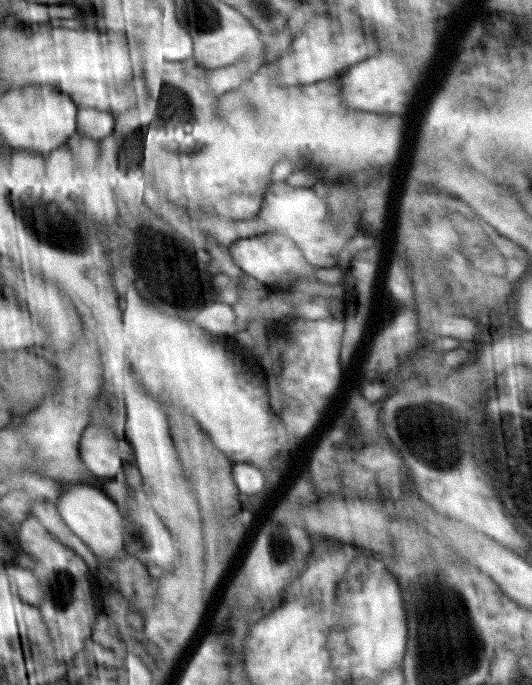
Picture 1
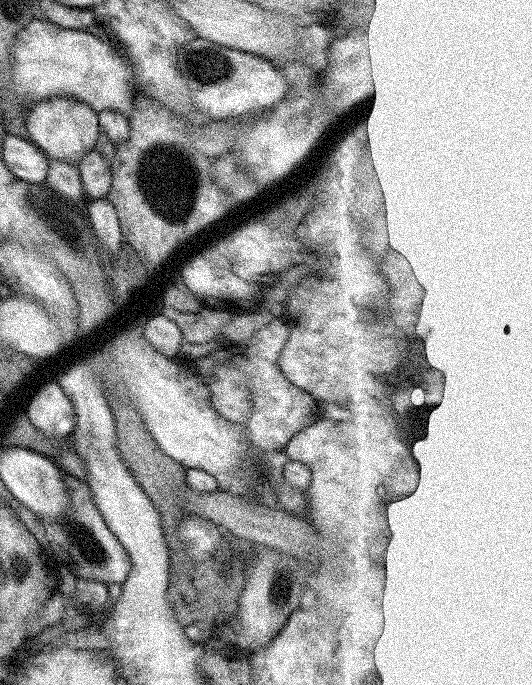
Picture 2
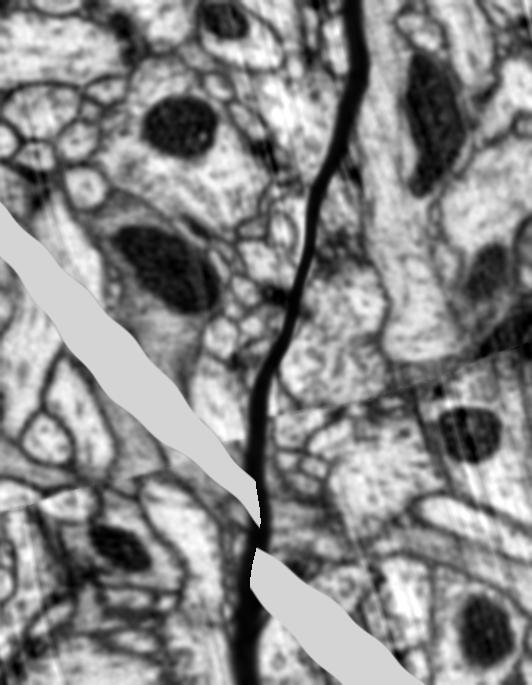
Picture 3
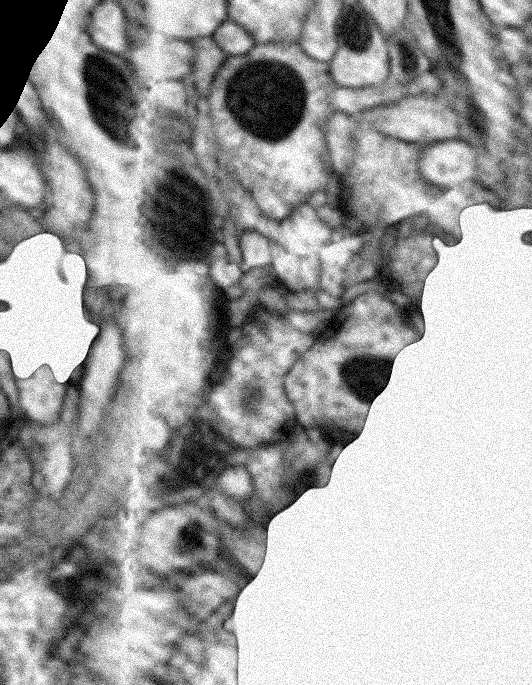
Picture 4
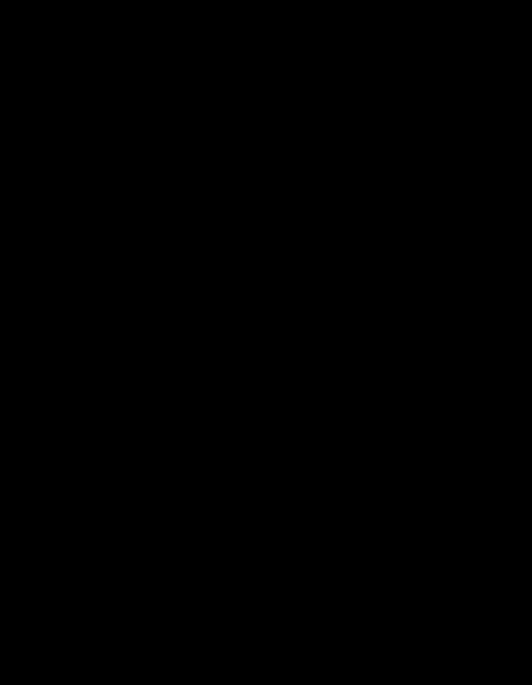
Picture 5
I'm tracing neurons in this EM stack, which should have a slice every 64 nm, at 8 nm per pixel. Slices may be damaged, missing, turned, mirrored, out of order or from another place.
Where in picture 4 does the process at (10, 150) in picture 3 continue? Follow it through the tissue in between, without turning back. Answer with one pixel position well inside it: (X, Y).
(105, 25)

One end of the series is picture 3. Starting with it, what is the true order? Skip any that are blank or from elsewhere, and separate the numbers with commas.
3, 2, 1, 4

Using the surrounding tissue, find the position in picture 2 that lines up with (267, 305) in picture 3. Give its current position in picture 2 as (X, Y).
(210, 313)

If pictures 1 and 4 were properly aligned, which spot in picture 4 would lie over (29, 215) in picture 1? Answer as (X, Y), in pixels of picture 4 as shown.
(98, 91)

